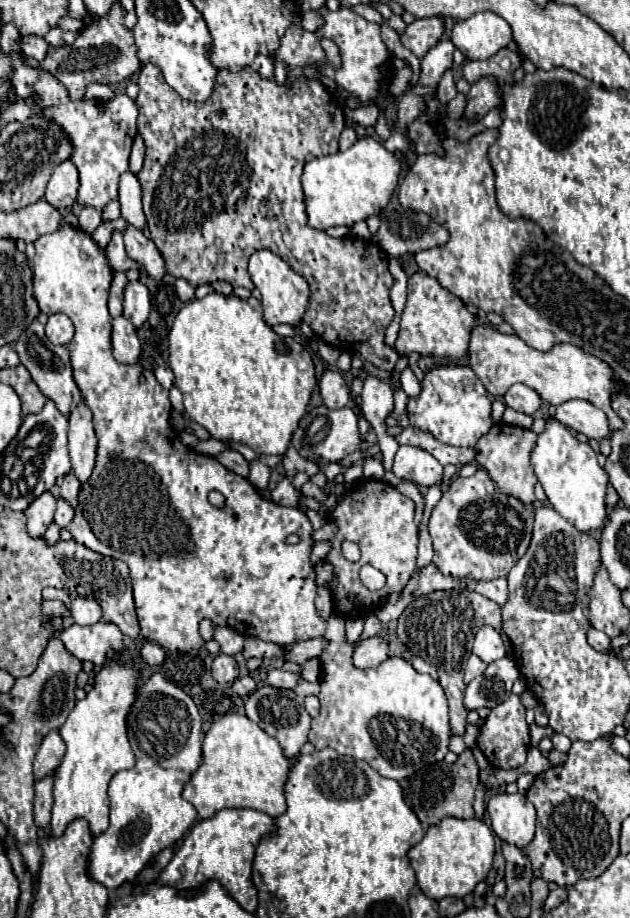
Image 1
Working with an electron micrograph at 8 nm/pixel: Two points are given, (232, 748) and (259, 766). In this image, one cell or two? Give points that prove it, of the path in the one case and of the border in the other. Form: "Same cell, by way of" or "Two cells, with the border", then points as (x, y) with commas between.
Same cell, by way of (239, 760)

